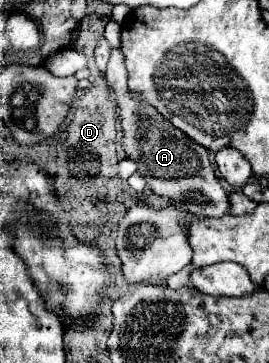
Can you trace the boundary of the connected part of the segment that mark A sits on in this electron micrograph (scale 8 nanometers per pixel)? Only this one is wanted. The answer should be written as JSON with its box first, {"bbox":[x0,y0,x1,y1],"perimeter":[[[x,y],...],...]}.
{"bbox":[105,49,229,217],"perimeter":[[[113,49],[111,59],[107,63],[105,79],[109,87],[115,91],[115,99],[119,103],[119,117],[123,125],[123,149],[129,159],[137,163],[137,171],[147,181],[147,189],[153,193],[169,195],[177,203],[185,205],[193,215],[203,217],[223,217],[229,213],[229,195],[221,185],[215,169],[209,161],[209,153],[205,147],[191,141],[183,131],[173,127],[165,117],[161,117],[153,107],[145,105],[139,97],[131,95],[127,89],[127,71],[123,63],[121,49]]]}

